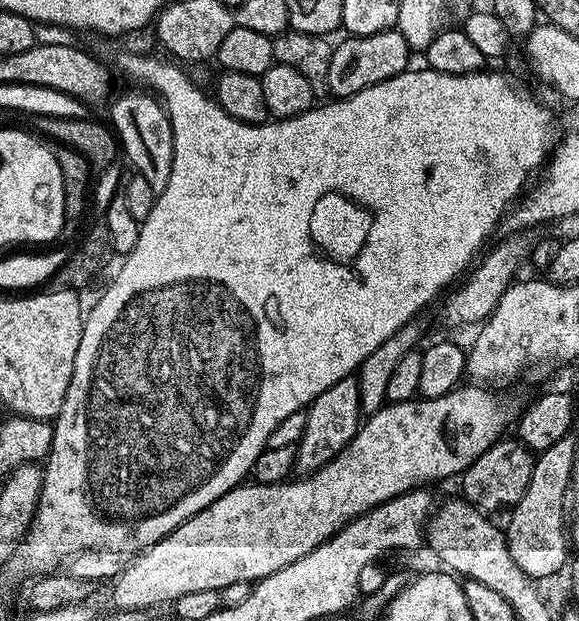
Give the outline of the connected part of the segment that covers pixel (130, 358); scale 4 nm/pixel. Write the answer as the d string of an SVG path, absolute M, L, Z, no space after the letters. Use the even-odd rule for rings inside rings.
M120 51L116 55L117 68L115 67L115 70L117 72L120 70L128 79L137 79L138 82L145 83L145 85L140 85L159 96L165 111L168 112L168 120L174 133L172 172L170 173L170 181L166 181L166 189L162 189L162 193L156 197L154 209L150 209L150 213L140 224L138 245L134 245L134 249L129 255L123 256L121 263L124 264L117 269L112 284L101 293L100 300L92 307L92 312L90 310L87 312L84 328L82 329L82 341L78 345L78 357L74 357L74 373L70 377L70 385L66 389L66 401L62 401L62 409L56 414L52 428L52 447L49 449L46 462L42 467L44 480L40 486L40 500L36 503L36 515L32 518L32 526L24 534L18 548L18 555L24 558L25 565L32 570L29 571L32 573L51 572L53 569L59 568L56 566L60 562L63 561L64 563L69 557L76 556L84 550L105 547L108 550L139 553L145 547L154 545L162 537L166 537L178 525L182 525L187 519L194 517L214 501L218 501L218 497L222 497L233 487L241 486L249 478L249 476L247 477L248 471L250 475L261 453L265 451L266 437L270 437L270 433L274 433L274 429L278 429L279 423L284 418L290 417L290 413L295 411L305 410L308 404L313 403L323 391L330 389L330 385L349 378L359 368L360 363L366 361L366 357L370 357L370 353L374 353L374 349L378 349L378 345L382 345L382 341L389 339L402 325L419 316L416 314L443 287L449 286L448 288L451 288L457 282L456 275L461 274L460 276L463 276L469 270L470 264L477 258L476 250L483 245L484 239L491 237L492 230L495 232L499 228L501 219L508 214L513 204L521 198L522 192L529 186L533 176L545 166L546 160L551 156L554 144L558 139L558 123L552 120L551 113L526 88L519 87L510 76L499 75L498 72L491 71L491 69L471 71L465 75L451 75L450 73L442 73L431 69L423 69L424 71L409 69L390 77L386 81L378 81L378 85L370 85L366 89L354 93L348 99L333 98L331 101L324 101L332 103L324 103L321 107L320 104L314 105L309 111L303 111L301 115L295 115L289 119L272 119L266 123L247 123L230 117L230 113L226 113L226 109L222 109L209 92L207 95L202 88L196 87L194 80L188 79L183 71L185 68L179 62L168 57L165 58L159 59L156 55L143 55L140 51Z

